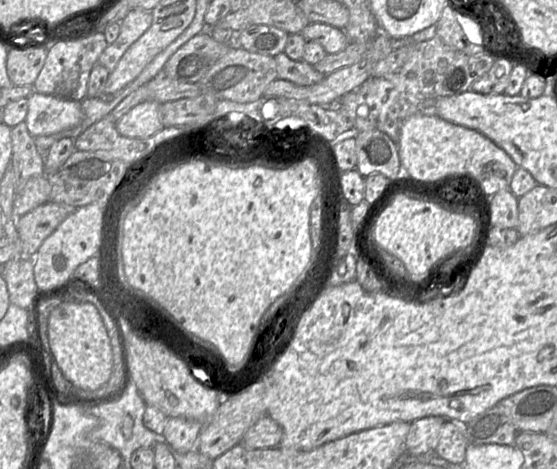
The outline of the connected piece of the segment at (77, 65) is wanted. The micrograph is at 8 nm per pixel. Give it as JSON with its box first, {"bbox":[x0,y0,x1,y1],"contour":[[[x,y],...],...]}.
{"bbox":[33,32,108,101],"contour":[[[96,32],[76,41],[55,43],[49,49],[45,63],[33,84],[34,91],[74,101],[85,99],[90,72],[107,46],[108,43],[103,32]]]}

